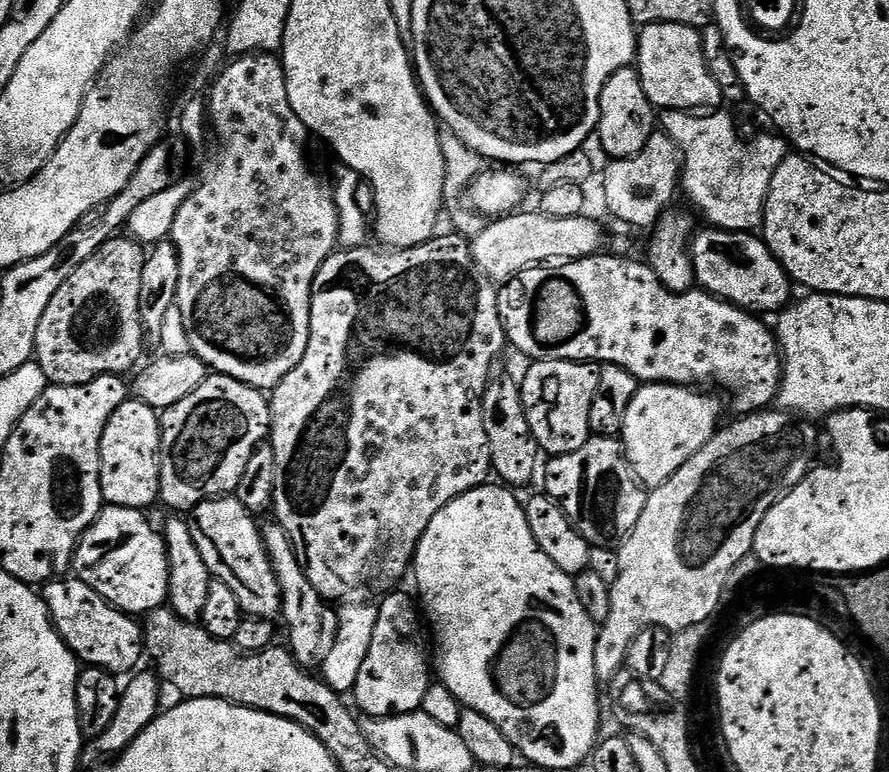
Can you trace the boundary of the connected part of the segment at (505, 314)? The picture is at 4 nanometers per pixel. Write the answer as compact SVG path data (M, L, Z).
M597 254L583 256L581 260L569 260L559 266L537 266L520 272L517 276L507 281L508 288L501 287L500 317L504 323L504 335L507 343L512 344L524 356L529 356L529 361L537 360L582 360L585 362L599 362L600 364L617 364L622 370L630 370L634 378L644 384L682 384L685 386L704 386L713 380L721 384L732 395L732 404L737 408L737 413L751 414L767 409L768 404L777 399L780 390L780 377L782 375L782 357L780 345L776 342L776 333L771 327L763 324L759 315L747 312L745 308L734 306L717 296L710 295L703 290L691 292L672 292L662 282L658 282L658 274L643 259L629 258L626 256L613 256L611 254Z

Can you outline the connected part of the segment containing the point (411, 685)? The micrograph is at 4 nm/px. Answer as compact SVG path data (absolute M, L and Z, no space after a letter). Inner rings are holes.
M392 592L381 604L378 604L374 638L370 638L370 650L366 650L366 662L362 662L362 670L358 670L358 682L354 689L357 704L355 707L364 716L377 718L401 716L407 712L419 712L422 709L422 698L426 698L426 690L430 683L430 677L428 677L428 672L430 676L430 648L429 645L428 648L424 645L426 628L422 623L417 601L413 597L412 600L404 592Z

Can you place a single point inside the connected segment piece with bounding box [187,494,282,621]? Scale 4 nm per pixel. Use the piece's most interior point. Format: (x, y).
(228, 536)

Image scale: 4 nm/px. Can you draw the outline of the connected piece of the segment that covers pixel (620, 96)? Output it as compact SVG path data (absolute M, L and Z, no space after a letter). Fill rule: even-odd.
M635 67L619 68L607 82L604 83L600 99L600 123L598 137L604 147L606 157L613 160L630 159L643 150L658 128L658 112L646 98L646 90L642 90L640 73Z

